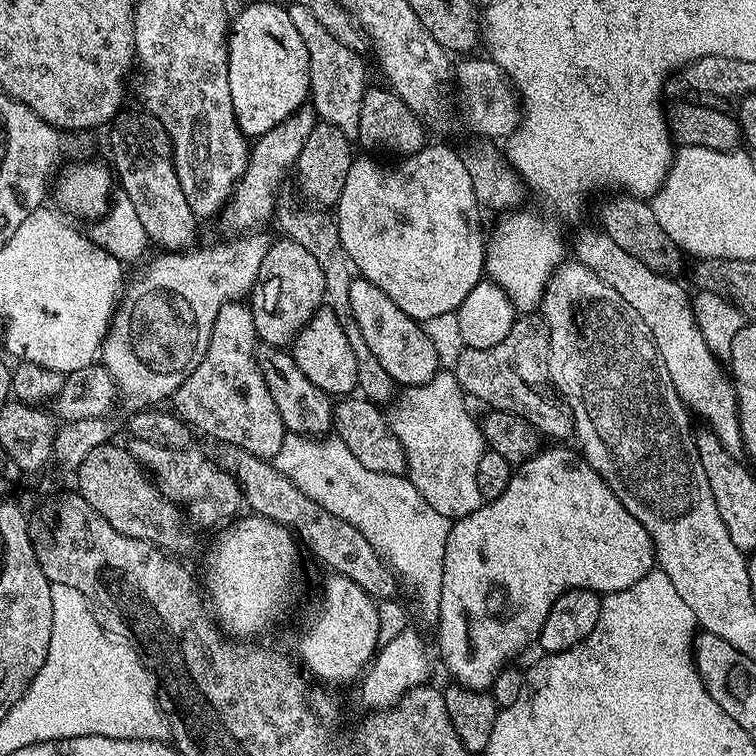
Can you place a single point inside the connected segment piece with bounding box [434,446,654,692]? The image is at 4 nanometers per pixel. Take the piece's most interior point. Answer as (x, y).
(557, 527)

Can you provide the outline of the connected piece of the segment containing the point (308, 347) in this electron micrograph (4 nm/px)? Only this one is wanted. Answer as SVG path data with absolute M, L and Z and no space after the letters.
M322 306L306 322L306 326L290 345L294 362L298 362L298 370L318 386L318 390L327 392L333 398L348 398L357 391L358 369L354 358L353 347L346 338L346 330L342 330L338 322L338 314L327 306Z

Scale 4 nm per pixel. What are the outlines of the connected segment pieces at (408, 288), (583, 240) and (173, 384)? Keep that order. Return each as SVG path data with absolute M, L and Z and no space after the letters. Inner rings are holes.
M432 144L415 152L412 156L405 156L393 168L387 168L384 164L379 164L379 159L364 158L368 160L353 159L350 166L350 174L346 174L346 186L342 186L342 194L338 202L334 205L334 219L338 226L338 234L342 238L342 246L346 250L349 261L357 273L363 279L368 280L378 290L382 290L402 310L409 318L417 322L424 320L436 320L439 316L451 317L456 309L462 306L462 298L474 290L474 286L485 275L484 254L486 251L486 232L480 229L480 215L482 209L479 202L476 201L474 194L474 182L470 182L470 170L466 170L463 155L457 153L452 148L447 148L444 144Z
M596 226L584 228L577 234L575 259L598 274L606 286L611 286L619 294L622 302L634 306L634 314L638 314L638 318L642 318L648 327L648 335L656 344L656 353L666 366L668 379L672 381L672 387L680 395L684 407L693 417L701 416L704 419L703 427L715 434L718 442L722 442L730 454L740 456L744 452L744 444L740 440L736 389L726 375L725 365L713 355L696 325L689 293L684 293L683 286L676 278L650 270L650 266L634 258L634 254L626 254L626 250L622 250L614 238Z
M260 230L253 231L251 234L240 234L235 238L224 238L221 244L216 244L213 248L204 248L201 252L197 250L189 250L182 252L164 252L160 257L153 262L152 268L148 268L144 272L144 277L141 280L136 280L132 285L127 285L126 291L123 293L122 299L117 303L115 312L112 315L111 323L108 325L108 330L105 334L102 347L102 363L106 370L110 370L110 374L116 380L116 390L121 397L124 396L130 403L136 404L137 409L144 410L149 406L159 405L159 400L167 401L178 390L178 386L182 386L182 382L186 382L186 378L196 369L198 362L202 362L202 358L206 354L206 350L210 346L210 338L212 337L212 327L218 318L218 310L223 304L231 304L240 302L245 299L244 295L251 293L256 287L256 279L260 273L262 262L268 253L270 243L269 237L264 237L265 233Z

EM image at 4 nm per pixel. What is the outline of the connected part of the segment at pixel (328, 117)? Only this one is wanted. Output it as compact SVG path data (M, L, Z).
M292 2L287 5L287 10L290 22L294 22L298 34L302 34L302 42L306 42L306 54L310 58L310 106L323 123L332 124L350 138L358 137L362 98L370 84L368 72L360 61L361 53L342 46L342 42L338 42L338 38L334 38L306 6Z

